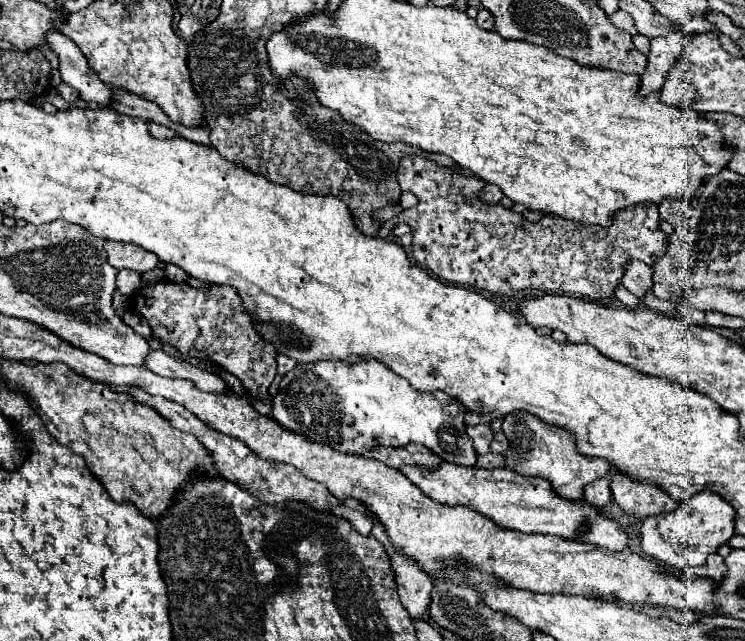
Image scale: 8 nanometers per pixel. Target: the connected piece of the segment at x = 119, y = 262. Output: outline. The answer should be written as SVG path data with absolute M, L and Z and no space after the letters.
M106 242L104 250L108 254L108 262L116 270L132 270L144 274L158 266L156 254L148 250L140 250L140 246L124 246L122 242Z

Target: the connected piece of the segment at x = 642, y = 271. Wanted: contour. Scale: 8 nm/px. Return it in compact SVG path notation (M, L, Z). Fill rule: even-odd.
M640 260L628 262L626 274L622 278L622 284L628 292L632 292L636 298L644 298L648 290L652 290L652 266L646 266Z

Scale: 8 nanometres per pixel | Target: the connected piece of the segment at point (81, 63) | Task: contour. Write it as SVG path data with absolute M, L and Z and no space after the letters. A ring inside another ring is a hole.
M56 30L56 34L48 36L48 44L60 58L62 82L76 88L82 100L96 102L104 108L114 102L114 90L98 78L98 74L88 66L86 56L74 46L70 38Z

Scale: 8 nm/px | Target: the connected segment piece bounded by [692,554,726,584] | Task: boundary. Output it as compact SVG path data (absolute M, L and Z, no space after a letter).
M712 554L712 556L708 556L708 562L704 566L698 566L692 570L692 576L696 576L696 578L706 576L706 578L712 578L716 584L720 584L724 578L724 572L726 572L724 558L720 554Z

